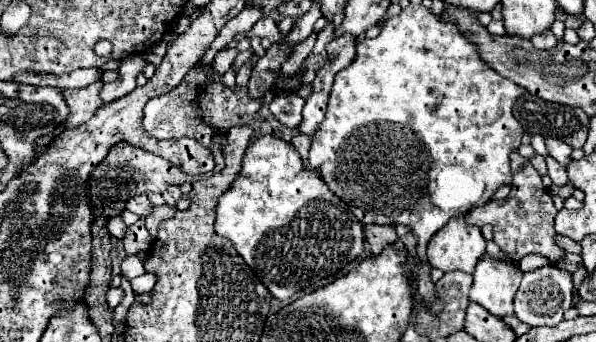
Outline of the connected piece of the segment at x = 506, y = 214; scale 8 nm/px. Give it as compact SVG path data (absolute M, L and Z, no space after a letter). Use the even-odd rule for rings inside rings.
M512 151L510 155L512 163L512 191L510 195L502 199L490 199L488 203L472 209L466 219L472 225L486 225L490 223L494 227L494 243L512 259L520 261L524 255L538 253L544 255L550 263L558 263L564 259L566 251L556 245L556 231L554 231L554 217L558 209L552 203L550 191L546 191L540 173L534 169L530 159L524 159L518 151Z

